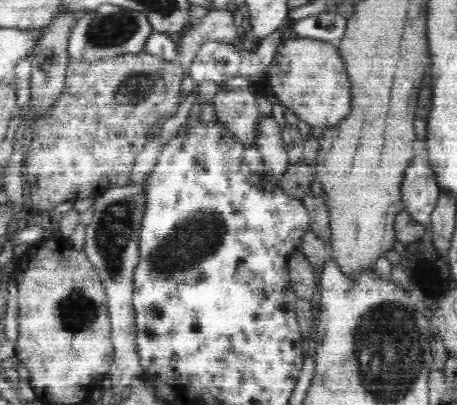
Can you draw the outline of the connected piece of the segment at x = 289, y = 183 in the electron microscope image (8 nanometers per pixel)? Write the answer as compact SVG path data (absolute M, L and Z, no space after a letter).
M301 157L296 165L289 165L281 180L275 180L276 185L284 190L290 197L302 199L310 193L310 187L316 179L314 167L304 162L305 157Z

